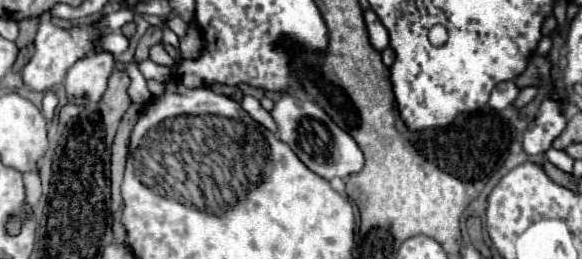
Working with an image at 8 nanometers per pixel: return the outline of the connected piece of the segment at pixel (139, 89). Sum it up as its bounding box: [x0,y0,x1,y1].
[116,63,152,105]

